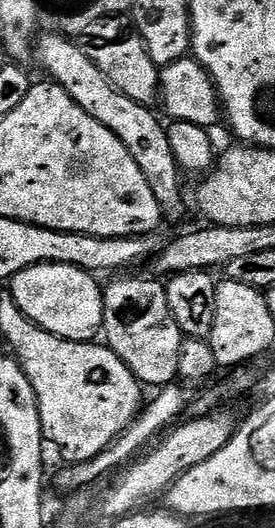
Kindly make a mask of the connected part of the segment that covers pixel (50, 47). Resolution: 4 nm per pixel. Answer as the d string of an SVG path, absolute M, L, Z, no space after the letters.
M51 31L43 37L35 45L36 60L41 60L42 67L53 76L50 78L62 85L67 95L71 95L71 99L75 99L75 103L87 111L87 115L103 123L103 127L107 127L107 131L111 131L119 143L131 151L131 159L139 163L139 171L143 171L143 179L147 179L151 191L155 191L155 199L167 214L167 221L173 225L179 224L185 217L185 205L181 202L183 170L175 159L175 151L171 151L166 122L160 116L157 118L150 106L135 103L135 99L127 99L127 95L120 93L109 82L107 75L103 75L103 71L99 71L99 67L95 67L87 55L83 55L76 40L62 36L57 31Z

